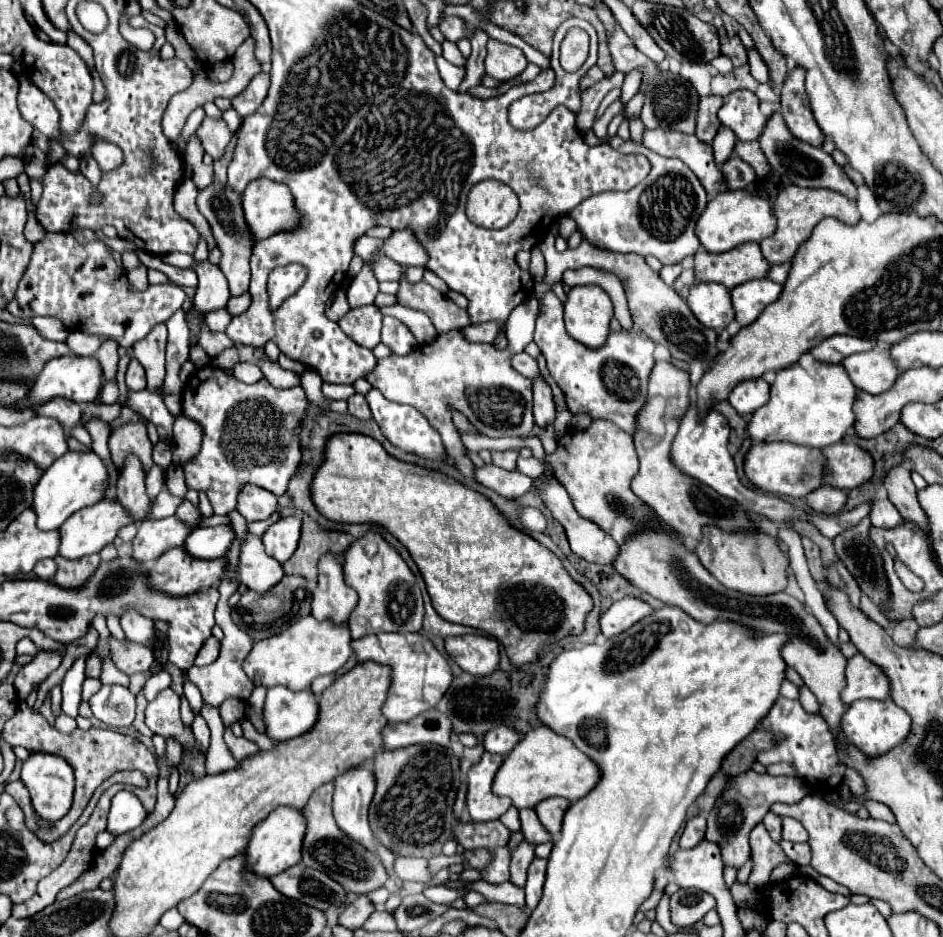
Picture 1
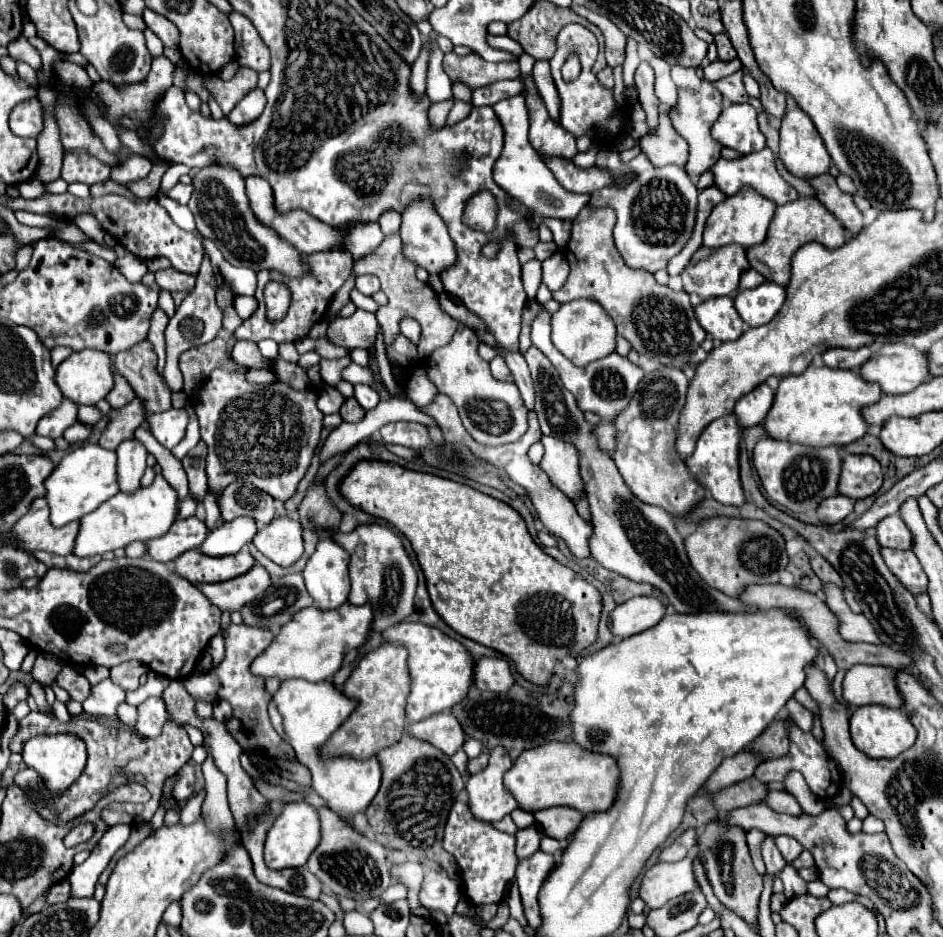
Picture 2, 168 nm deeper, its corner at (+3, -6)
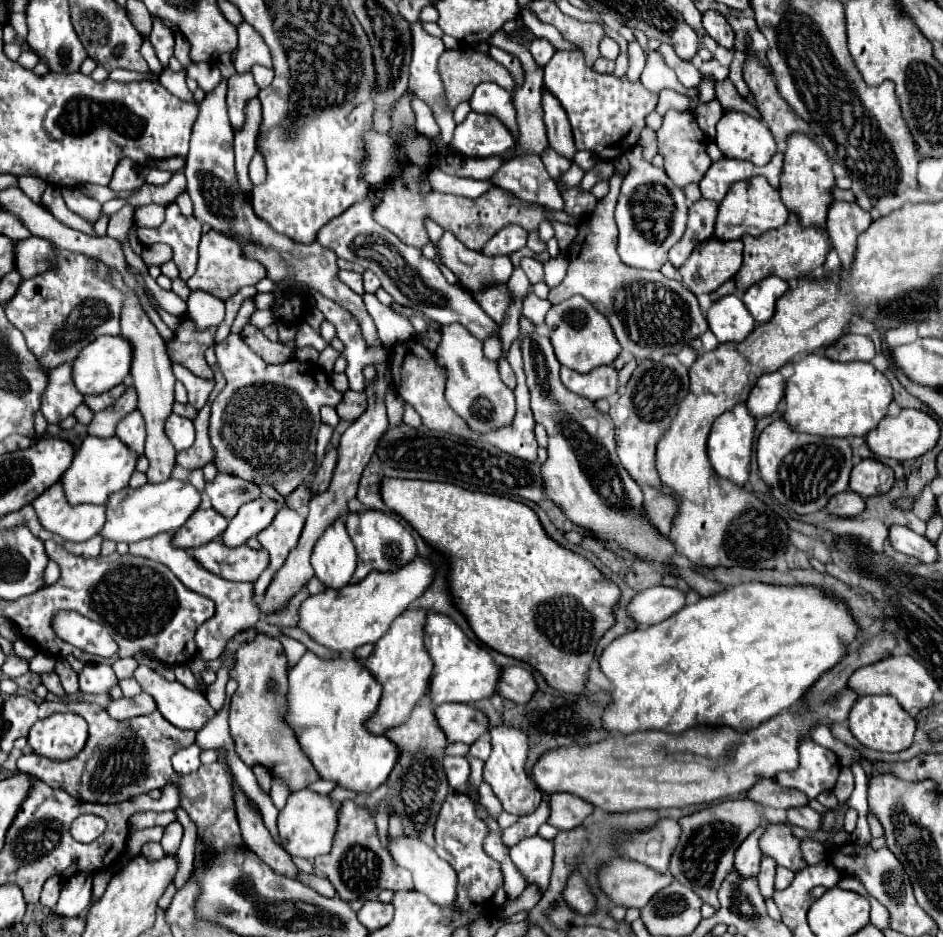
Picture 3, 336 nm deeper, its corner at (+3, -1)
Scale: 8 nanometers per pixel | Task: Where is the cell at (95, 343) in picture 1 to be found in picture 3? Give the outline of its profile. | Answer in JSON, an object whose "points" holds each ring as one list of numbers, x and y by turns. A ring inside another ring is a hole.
{"points":[[60,364,58,368,50,370,50,382,42,396,42,414,48,424,58,424,68,418,78,404,84,402,84,396,74,388,72,382,72,366]]}

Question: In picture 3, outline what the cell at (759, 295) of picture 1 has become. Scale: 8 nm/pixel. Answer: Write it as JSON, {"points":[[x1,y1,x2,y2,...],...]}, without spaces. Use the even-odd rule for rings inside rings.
{"points":[[768,276,760,280,758,284,750,286,746,294,742,294,742,302,746,304,748,312,758,324,768,322,774,316,774,304,776,300,788,290,788,282,778,276]]}

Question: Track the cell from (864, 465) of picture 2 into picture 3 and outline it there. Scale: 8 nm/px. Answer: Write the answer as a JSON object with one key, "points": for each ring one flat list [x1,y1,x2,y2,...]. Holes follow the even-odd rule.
{"points":[[866,458,854,466,854,472,850,474,850,490,856,494,878,496,886,494,894,484,894,472,882,464,880,460]]}

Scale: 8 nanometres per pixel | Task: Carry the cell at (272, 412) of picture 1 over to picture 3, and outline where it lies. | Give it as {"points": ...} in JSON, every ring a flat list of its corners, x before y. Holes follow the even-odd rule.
{"points":[[228,334,226,340,216,344,216,364,226,378,224,390,216,396,210,410,210,444,214,448,214,464,218,472,234,474,242,480,250,480,256,484,272,486,282,496,294,492,306,476,314,470,314,456,316,456,316,434,320,426,320,408,324,404,336,406,342,400,342,394,334,390,330,378,324,370,316,368,310,362,290,360,286,364,266,364,260,356,256,356,240,338,240,334]]}

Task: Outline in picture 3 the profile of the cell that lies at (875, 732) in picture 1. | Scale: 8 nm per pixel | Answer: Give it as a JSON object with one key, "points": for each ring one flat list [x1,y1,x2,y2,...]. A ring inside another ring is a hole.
{"points":[[860,696,850,710,848,728,866,748,878,752,900,752,912,744,916,720,898,704,898,700,894,700,894,696]]}

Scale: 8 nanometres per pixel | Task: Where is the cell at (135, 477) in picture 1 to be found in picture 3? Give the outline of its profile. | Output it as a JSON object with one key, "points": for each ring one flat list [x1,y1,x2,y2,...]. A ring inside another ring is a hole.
{"points":[[134,410,132,414,128,414,116,428,116,436,134,452,138,452,138,456,144,454,144,438,146,438,146,430,144,430,144,420,140,416,138,410]]}

